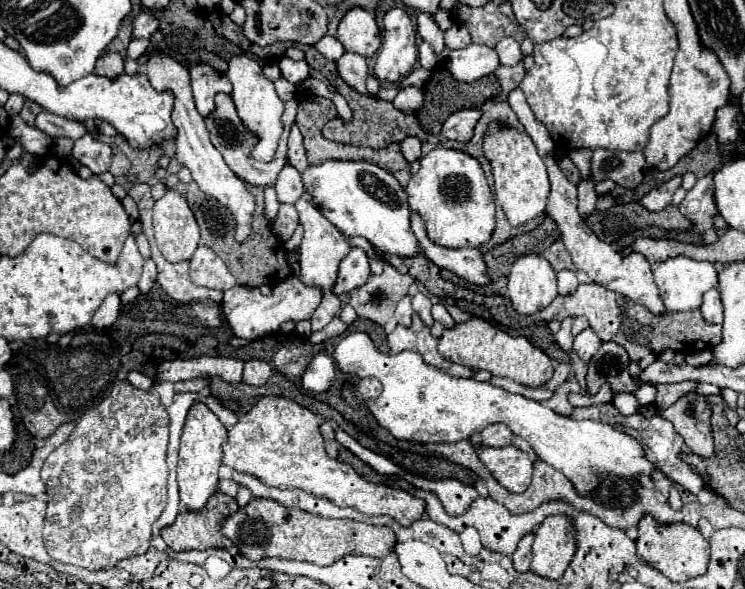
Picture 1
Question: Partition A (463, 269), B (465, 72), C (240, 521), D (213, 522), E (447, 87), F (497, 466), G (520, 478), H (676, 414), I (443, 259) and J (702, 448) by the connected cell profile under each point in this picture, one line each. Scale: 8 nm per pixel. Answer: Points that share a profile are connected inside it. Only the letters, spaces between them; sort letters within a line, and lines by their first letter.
A I
B
C
D
E
F G
H J

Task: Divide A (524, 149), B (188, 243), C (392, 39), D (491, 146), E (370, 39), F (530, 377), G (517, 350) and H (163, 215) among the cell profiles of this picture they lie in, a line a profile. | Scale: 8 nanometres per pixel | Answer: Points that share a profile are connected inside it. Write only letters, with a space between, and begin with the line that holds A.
A D
B H
C
E
F G

